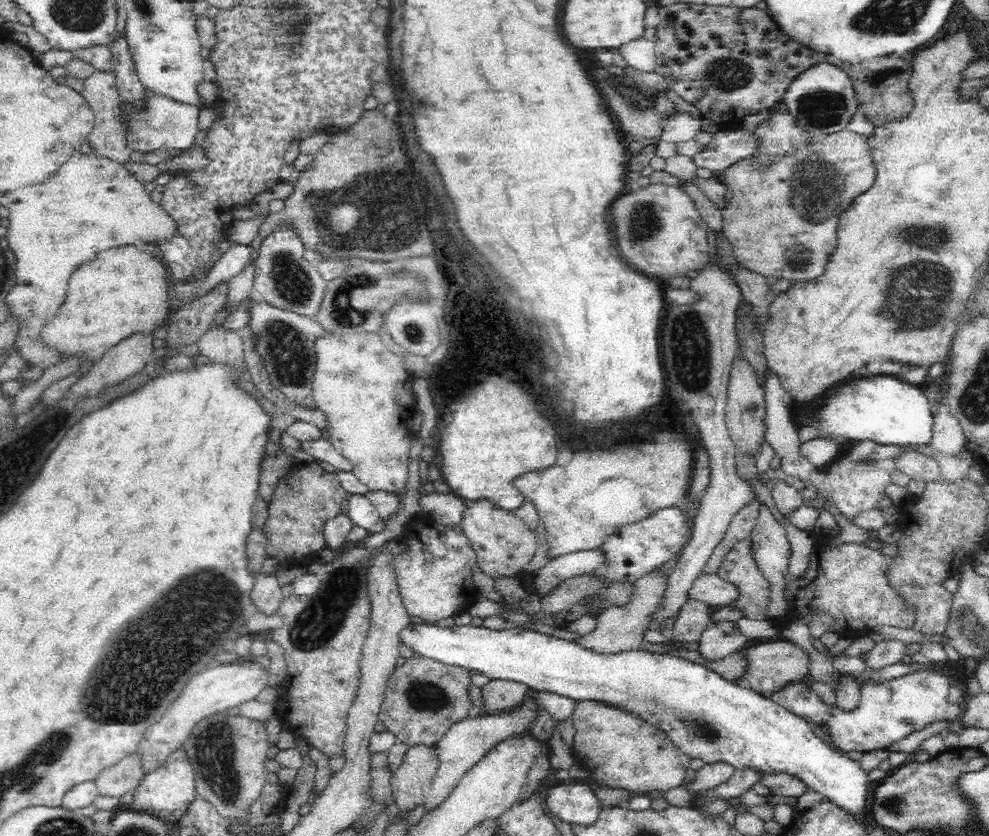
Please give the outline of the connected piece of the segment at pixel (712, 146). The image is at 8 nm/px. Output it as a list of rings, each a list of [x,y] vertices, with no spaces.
[[[722,128],[700,152],[692,157],[697,168],[709,168],[711,171],[727,169],[728,166],[750,156],[756,145],[755,136],[751,136],[748,132]]]

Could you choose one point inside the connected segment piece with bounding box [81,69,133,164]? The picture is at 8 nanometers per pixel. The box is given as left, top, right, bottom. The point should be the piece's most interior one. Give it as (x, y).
(107, 138)

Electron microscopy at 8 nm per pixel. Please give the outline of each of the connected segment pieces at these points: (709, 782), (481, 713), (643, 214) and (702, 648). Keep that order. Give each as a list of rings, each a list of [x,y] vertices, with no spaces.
[[[726,761],[704,763],[699,771],[695,771],[694,778],[690,782],[684,782],[681,787],[694,794],[700,794],[726,782],[736,769],[732,763]]]
[[[490,679],[482,688],[482,708],[473,708],[472,717],[488,717],[501,713],[516,713],[524,706],[528,687],[525,684],[500,679]]]
[[[650,184],[638,192],[626,192],[611,204],[616,242],[624,258],[656,280],[679,272],[697,273],[708,261],[708,226],[691,196],[678,186]]]
[[[710,621],[701,634],[698,651],[711,661],[742,648],[748,639],[736,628],[736,621]]]

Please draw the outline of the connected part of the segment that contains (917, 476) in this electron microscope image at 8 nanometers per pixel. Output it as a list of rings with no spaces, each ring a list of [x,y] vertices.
[[[906,448],[896,456],[895,464],[898,471],[908,475],[913,480],[924,482],[936,480],[941,476],[938,462],[932,456]]]

